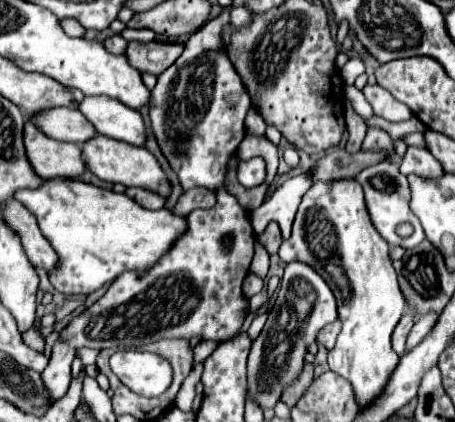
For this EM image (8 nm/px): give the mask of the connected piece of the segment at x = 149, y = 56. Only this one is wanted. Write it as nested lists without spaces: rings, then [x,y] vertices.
[[[129,42],[125,56],[133,68],[151,72],[157,76],[159,72],[167,70],[167,66],[171,66],[179,58],[181,52],[183,52],[183,44]]]

